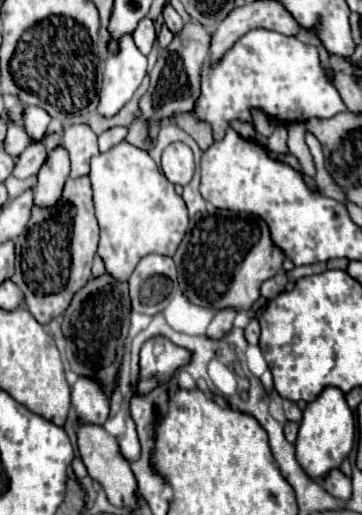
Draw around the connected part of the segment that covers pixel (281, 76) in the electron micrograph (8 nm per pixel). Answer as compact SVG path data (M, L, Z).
M256 28L244 34L216 64L206 62L200 72L200 98L196 100L196 106L192 110L192 116L196 120L204 120L212 126L214 140L224 138L226 128L232 120L248 122L252 124L252 110L258 108L264 114L272 118L276 124L290 124L290 122L306 122L310 118L332 118L338 112L344 112L346 106L334 88L330 76L320 64L320 56L316 46L304 44L294 36L284 36L274 30Z

